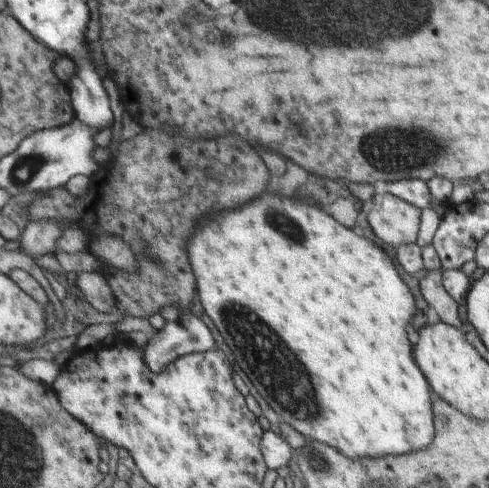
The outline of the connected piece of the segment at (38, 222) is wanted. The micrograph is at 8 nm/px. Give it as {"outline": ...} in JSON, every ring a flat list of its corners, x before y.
{"outline":[[34,219,33,223,28,222,25,231,20,235,20,249,24,254,27,254,34,260,55,250,55,241,61,236,63,227,57,223,52,223,50,219]]}

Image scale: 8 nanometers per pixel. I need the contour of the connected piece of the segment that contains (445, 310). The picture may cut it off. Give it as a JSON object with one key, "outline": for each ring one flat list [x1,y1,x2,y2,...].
{"outline":[[442,268,429,270,428,274,420,280,422,296,429,306,436,310,442,321,462,329,462,324,458,317,459,303,446,292,442,280,442,271]]}

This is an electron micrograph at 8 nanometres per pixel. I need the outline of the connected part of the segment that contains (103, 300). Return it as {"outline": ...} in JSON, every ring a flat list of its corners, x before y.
{"outline":[[100,271,78,274,75,285,84,294,83,300,91,304,98,312,106,314,112,312,112,308,116,308,111,286]]}

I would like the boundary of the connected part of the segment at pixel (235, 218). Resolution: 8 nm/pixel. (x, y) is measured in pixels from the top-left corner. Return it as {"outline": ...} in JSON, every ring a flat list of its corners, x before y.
{"outline":[[264,192,256,200,236,208,218,212,204,218,194,230,187,244,189,261,194,262,194,274,198,274,198,290,202,304,214,326,222,335,222,340,232,350,236,364,250,378,258,394,262,394,270,408,276,412,280,420,291,424,298,432,314,441,320,441,334,449,338,449,347,457,377,457,399,455,410,451,425,449,434,436,432,424,432,402,430,401,430,385,422,374,420,367,414,364,412,346,408,342,406,324,415,318,416,305,408,285,398,276,398,270,392,259,377,244,364,236,358,236,351,228,336,222,333,216,324,212,320,206,312,206,306,202,298,202,282,196,280,192]]}

